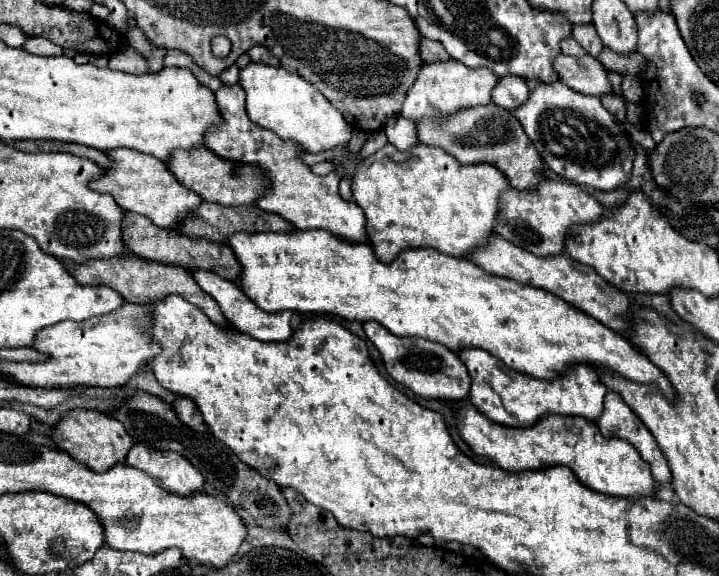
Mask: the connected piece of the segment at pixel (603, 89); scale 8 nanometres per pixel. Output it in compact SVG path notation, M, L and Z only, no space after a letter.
M560 54L554 60L554 72L558 74L560 82L582 94L592 94L592 96L612 94L608 84L608 72L590 54L582 58L570 58Z

